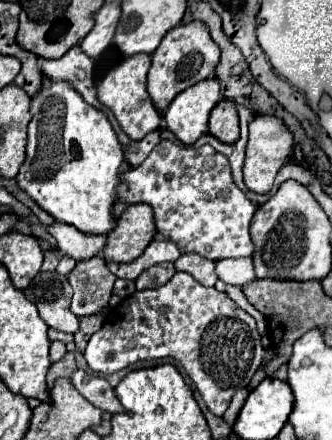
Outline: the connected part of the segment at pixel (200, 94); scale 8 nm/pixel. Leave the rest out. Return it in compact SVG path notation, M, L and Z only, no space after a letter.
M211 76L203 82L197 82L195 86L179 94L167 108L167 114L163 116L167 128L183 144L193 144L207 132L209 114L219 100L223 100L223 96L217 78Z

